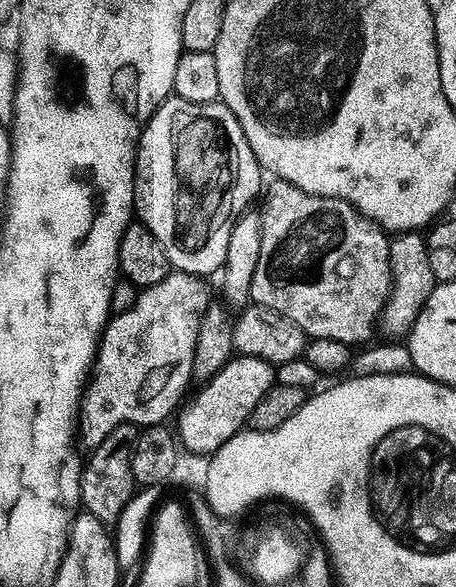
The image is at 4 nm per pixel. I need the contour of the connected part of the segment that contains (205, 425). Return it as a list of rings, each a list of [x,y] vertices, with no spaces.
[[[237,355],[229,360],[226,366],[222,366],[222,370],[199,385],[200,393],[192,401],[189,399],[179,409],[178,440],[183,451],[204,457],[216,452],[247,425],[254,406],[258,406],[262,394],[266,394],[266,390],[270,390],[275,383],[275,367],[262,358]]]

